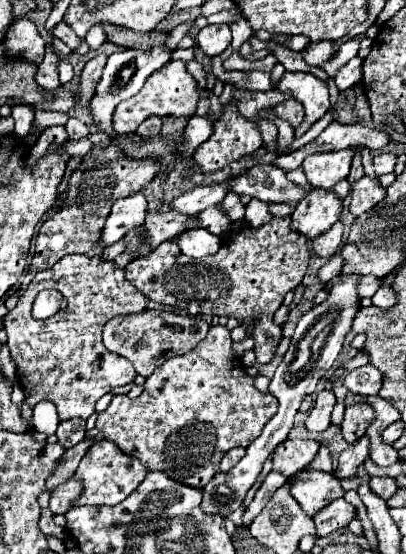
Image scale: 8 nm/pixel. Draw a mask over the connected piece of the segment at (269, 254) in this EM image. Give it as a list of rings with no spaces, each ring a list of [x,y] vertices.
[[[272,218],[268,224],[262,228],[246,228],[240,232],[228,232],[222,236],[222,248],[214,256],[204,256],[204,258],[188,258],[180,252],[174,240],[162,242],[156,250],[152,250],[146,256],[140,256],[132,260],[126,266],[126,278],[150,300],[160,302],[168,308],[182,310],[190,316],[206,314],[206,316],[236,316],[242,320],[242,324],[248,322],[248,316],[256,316],[252,336],[256,338],[256,360],[260,364],[268,364],[274,360],[276,348],[280,344],[282,332],[280,326],[276,326],[273,315],[284,301],[284,296],[294,290],[308,268],[310,262],[310,246],[302,234],[296,234],[290,228],[290,218]]]

